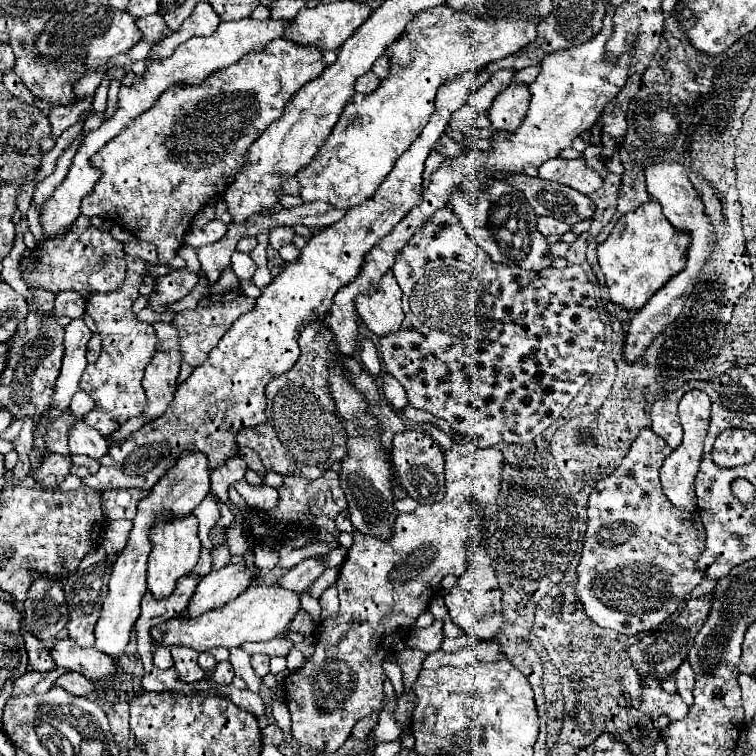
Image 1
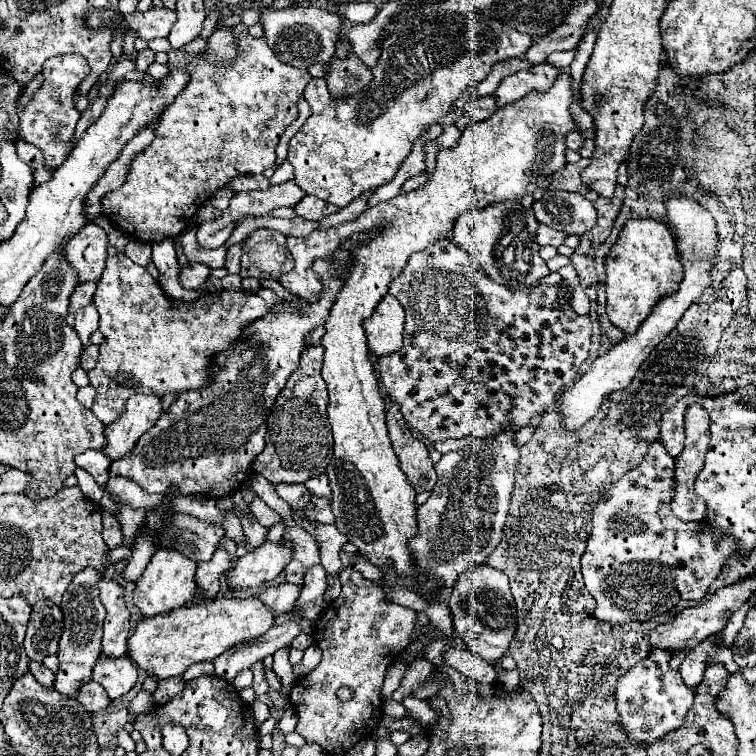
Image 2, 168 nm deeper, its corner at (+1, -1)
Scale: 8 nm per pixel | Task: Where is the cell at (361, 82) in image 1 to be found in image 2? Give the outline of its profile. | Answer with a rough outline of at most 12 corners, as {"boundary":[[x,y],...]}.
{"boundary":[[352,52],[330,60],[324,76],[332,96],[370,84],[370,68]]}

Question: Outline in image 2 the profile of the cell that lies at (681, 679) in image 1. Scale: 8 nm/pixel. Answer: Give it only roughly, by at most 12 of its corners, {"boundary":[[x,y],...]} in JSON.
{"boundary":[[720,634],[700,642],[680,664],[686,686],[696,688],[708,664],[740,672]]}

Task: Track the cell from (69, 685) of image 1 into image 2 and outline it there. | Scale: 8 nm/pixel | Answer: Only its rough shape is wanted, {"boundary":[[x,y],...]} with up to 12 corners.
{"boundary":[[98,682],[80,688],[80,702],[90,714],[112,704]]}

